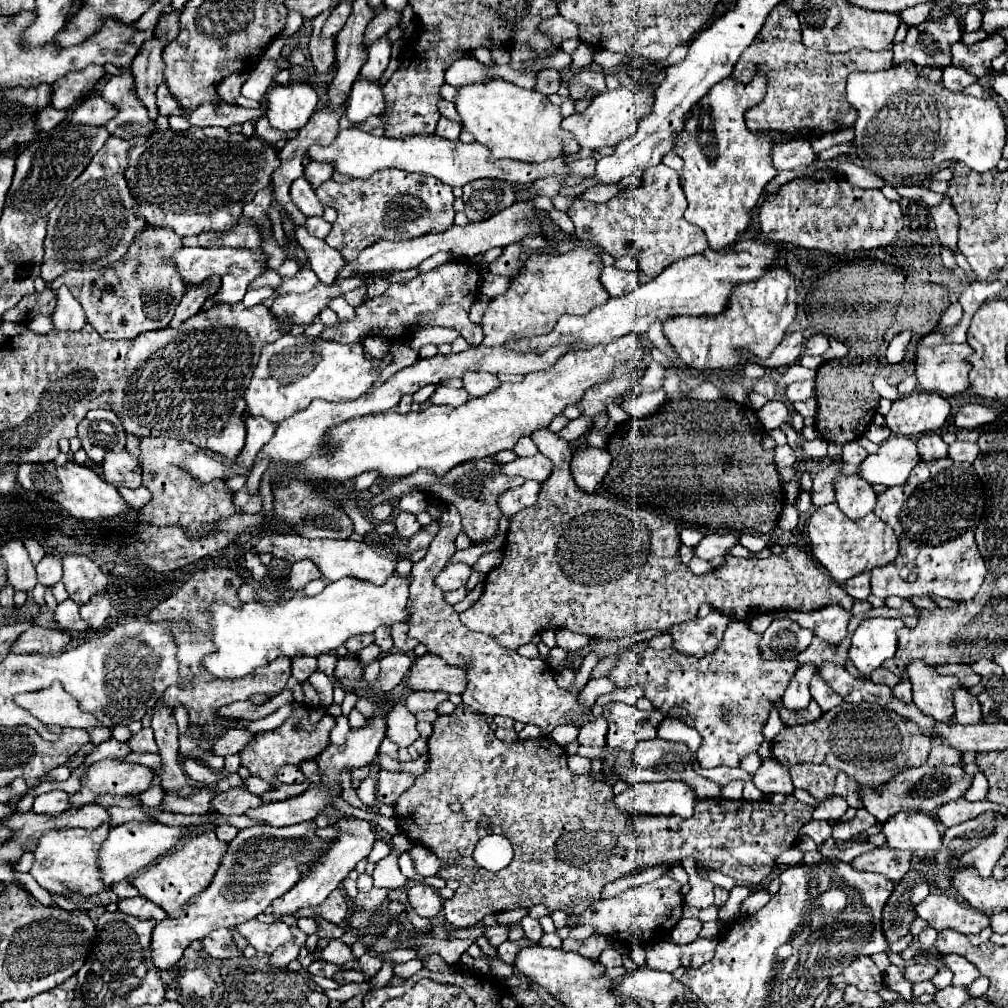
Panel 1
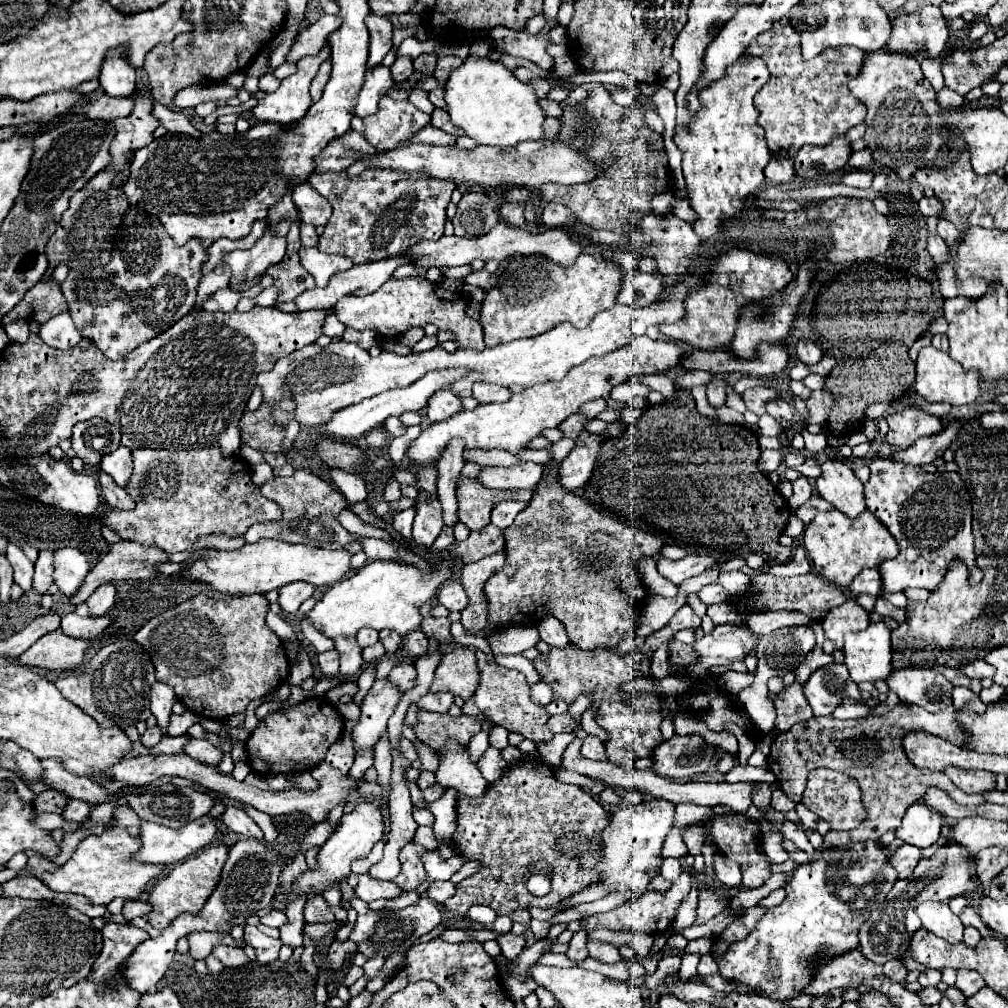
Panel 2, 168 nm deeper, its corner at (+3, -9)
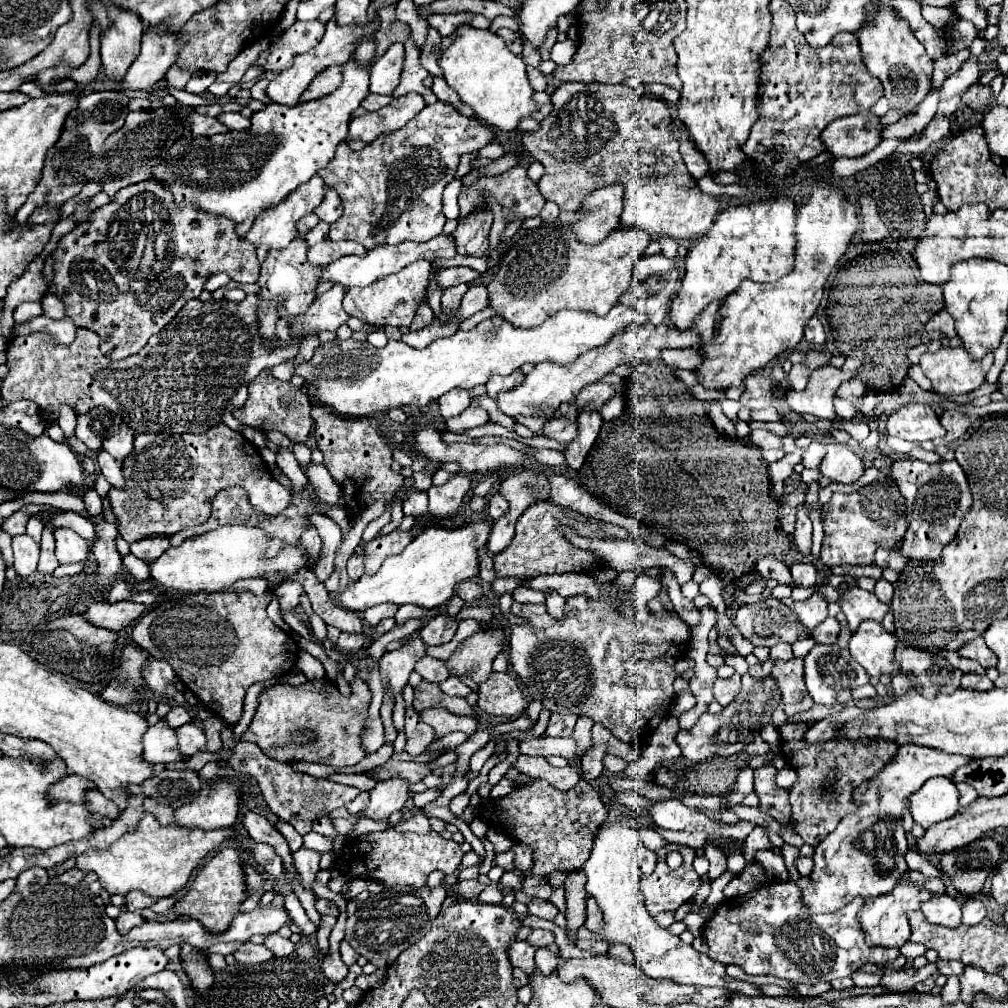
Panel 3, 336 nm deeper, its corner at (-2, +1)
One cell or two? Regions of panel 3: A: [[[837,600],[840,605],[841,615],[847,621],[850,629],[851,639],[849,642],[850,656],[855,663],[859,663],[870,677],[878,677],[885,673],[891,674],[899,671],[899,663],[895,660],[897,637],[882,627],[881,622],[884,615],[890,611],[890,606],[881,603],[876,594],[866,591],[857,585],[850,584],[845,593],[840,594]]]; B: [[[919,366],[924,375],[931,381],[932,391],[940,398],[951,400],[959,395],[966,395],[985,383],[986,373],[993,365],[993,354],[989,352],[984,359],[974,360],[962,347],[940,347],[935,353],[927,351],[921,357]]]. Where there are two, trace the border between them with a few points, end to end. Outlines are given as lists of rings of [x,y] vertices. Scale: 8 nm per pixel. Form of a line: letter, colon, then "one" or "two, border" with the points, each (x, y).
A: two, border (880, 623), (876, 620), (864, 620), (855, 629), (854, 633)
B: one

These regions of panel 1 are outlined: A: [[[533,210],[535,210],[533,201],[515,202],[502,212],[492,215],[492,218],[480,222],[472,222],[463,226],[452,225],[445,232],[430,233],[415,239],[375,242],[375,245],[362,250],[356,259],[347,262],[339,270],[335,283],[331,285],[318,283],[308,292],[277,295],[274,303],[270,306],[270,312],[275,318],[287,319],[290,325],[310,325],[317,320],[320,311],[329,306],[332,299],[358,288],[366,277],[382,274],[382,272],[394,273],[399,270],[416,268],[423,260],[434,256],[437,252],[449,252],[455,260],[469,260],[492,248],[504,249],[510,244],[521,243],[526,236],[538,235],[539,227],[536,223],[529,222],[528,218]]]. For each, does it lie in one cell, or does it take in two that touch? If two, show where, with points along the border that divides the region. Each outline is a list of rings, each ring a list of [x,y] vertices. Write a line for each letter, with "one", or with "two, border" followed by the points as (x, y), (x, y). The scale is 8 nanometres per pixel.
A: two, border (365, 277), (363, 275), (352, 275), (346, 277), (341, 282), (335, 283)

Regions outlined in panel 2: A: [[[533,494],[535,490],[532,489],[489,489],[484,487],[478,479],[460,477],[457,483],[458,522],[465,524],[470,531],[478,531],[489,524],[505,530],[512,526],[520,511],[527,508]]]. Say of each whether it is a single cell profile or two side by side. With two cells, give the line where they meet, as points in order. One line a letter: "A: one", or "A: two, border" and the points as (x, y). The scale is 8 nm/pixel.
A: two, border (527, 502), (514, 499), (501, 500), (491, 510), (489, 515), (490, 523)

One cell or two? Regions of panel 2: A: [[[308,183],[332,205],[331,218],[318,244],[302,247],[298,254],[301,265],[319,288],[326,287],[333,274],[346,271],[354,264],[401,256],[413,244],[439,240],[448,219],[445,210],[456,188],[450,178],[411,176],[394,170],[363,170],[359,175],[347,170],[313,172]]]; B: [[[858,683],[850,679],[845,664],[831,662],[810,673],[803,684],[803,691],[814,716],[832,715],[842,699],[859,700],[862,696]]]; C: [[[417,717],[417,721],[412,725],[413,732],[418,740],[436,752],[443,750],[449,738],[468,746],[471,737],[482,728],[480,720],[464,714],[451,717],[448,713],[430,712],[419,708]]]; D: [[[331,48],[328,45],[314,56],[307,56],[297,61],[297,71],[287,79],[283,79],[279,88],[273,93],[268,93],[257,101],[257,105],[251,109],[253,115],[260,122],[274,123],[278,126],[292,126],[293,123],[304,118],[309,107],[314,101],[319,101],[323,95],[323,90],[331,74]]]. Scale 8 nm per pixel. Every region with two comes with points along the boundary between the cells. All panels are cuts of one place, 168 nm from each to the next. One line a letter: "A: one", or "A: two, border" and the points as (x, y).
A: two, border (315, 246), (325, 253), (343, 254), (353, 264)
B: one
C: one
D: two, border (329, 60), (327, 59), (318, 68), (318, 71), (311, 79), (309, 94), (313, 101)

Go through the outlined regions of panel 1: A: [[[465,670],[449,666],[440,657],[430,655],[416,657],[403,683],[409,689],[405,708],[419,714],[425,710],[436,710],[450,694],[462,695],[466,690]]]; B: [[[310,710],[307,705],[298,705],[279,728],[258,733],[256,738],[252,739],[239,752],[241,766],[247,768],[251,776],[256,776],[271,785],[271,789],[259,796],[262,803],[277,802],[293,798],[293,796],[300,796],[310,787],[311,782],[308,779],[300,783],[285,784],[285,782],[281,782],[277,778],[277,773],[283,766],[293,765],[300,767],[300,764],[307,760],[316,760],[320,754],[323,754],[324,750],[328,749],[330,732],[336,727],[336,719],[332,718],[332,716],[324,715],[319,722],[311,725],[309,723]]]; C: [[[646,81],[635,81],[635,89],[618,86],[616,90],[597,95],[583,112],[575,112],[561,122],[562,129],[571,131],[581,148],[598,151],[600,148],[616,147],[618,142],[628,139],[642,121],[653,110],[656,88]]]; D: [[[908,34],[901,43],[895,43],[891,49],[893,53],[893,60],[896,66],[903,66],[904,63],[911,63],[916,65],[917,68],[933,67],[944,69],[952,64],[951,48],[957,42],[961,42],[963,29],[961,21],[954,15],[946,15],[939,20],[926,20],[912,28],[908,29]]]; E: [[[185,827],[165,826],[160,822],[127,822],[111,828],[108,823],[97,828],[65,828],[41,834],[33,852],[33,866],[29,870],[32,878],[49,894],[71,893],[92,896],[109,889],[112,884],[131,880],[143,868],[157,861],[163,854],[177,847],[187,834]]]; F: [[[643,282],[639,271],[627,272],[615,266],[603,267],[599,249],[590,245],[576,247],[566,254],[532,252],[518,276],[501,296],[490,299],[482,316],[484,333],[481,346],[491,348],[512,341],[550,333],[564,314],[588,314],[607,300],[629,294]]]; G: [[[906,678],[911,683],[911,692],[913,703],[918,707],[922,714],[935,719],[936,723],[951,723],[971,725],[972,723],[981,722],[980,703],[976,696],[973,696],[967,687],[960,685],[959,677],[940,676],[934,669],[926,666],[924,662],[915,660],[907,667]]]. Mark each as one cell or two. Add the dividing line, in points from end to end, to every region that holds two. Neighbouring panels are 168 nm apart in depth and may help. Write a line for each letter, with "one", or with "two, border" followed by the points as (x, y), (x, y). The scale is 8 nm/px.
A: two, border (409, 691), (438, 690), (449, 694)
B: one
C: one
D: one
E: two, border (111, 829), (102, 840), (96, 852), (99, 880), (105, 888)
F: two, border (603, 267), (598, 278), (599, 282), (611, 296)
G: two, border (959, 684), (953, 693), (954, 720)

